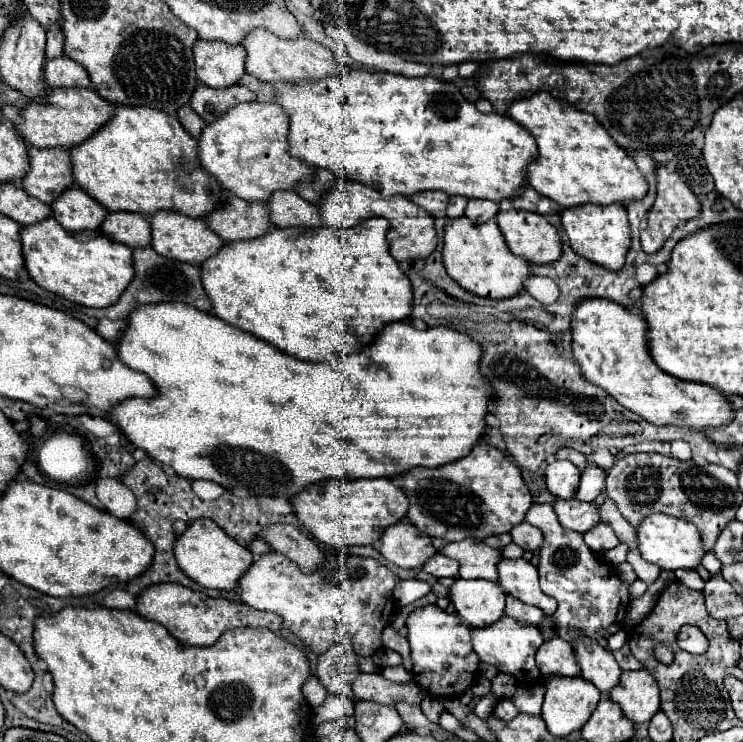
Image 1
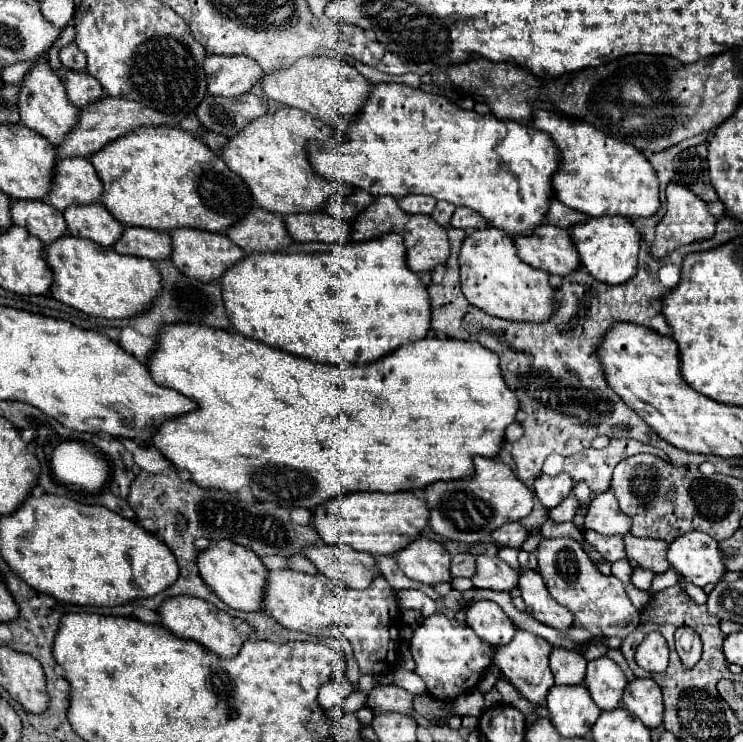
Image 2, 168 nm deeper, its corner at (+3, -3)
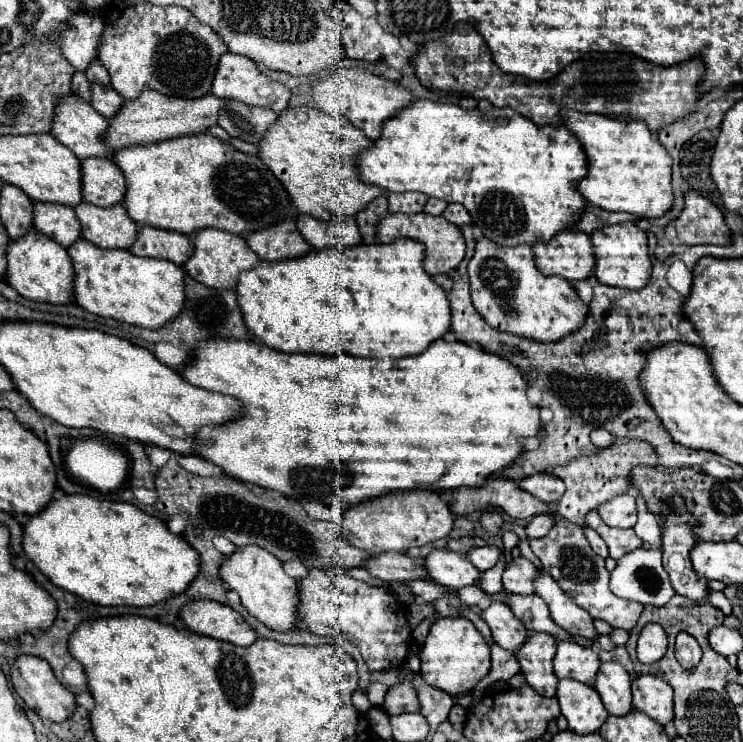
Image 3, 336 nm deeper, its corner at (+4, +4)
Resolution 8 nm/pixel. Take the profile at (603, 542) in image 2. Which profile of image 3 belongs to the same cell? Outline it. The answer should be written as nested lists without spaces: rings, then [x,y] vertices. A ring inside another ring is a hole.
[[[594,509],[586,513],[586,525],[592,527],[606,541],[612,559],[620,559],[622,555],[626,555],[626,553],[630,553],[642,545],[642,541],[636,537],[636,533],[632,529],[608,527],[606,523],[602,523],[598,511],[594,511]]]

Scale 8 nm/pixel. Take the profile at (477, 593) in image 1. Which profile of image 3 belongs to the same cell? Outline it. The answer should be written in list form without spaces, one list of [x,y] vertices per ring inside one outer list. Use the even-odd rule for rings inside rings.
[[[492,601],[488,609],[482,611],[482,619],[488,623],[494,641],[508,651],[516,651],[520,641],[526,639],[526,627],[514,617],[510,607],[500,601]]]

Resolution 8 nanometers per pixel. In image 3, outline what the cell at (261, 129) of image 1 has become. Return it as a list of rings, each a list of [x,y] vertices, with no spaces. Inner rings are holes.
[[[288,107],[266,129],[258,141],[258,159],[286,189],[290,203],[314,219],[354,217],[374,197],[386,193],[374,185],[360,181],[356,173],[356,155],[370,147],[372,141],[346,117],[330,117],[314,107]]]

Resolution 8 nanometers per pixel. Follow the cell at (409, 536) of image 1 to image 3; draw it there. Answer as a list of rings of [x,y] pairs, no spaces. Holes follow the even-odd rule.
[[[432,549],[426,559],[424,567],[434,583],[446,585],[452,589],[460,589],[466,585],[474,585],[480,579],[478,569],[466,561],[464,553],[456,553],[450,549]]]

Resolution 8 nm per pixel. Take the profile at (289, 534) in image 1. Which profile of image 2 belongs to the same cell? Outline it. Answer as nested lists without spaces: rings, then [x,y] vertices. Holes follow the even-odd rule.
[[[317,544],[313,548],[305,548],[303,554],[319,568],[323,576],[341,580],[355,590],[367,588],[371,580],[381,574],[377,560],[371,554],[363,554],[347,546]]]

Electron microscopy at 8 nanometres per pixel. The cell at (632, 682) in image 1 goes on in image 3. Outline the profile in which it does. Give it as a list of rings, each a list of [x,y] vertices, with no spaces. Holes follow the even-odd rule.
[[[638,675],[632,681],[632,705],[660,725],[672,721],[672,687],[656,675]]]

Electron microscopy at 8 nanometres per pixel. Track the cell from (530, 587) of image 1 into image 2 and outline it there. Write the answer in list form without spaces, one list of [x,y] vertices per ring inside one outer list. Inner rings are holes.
[[[533,570],[523,572],[521,580],[519,580],[519,590],[521,590],[521,598],[525,600],[527,612],[535,620],[539,620],[551,628],[557,628],[561,632],[569,630],[573,626],[571,612],[565,606],[561,606],[557,600],[551,598],[539,572],[533,572]]]

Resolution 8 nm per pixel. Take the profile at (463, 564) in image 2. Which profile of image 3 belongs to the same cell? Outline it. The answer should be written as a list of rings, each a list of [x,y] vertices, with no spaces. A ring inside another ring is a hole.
[[[486,545],[486,547],[474,547],[468,551],[468,561],[480,571],[484,573],[486,569],[494,567],[496,561],[498,561],[498,555],[500,555],[500,549],[494,547],[494,545]]]

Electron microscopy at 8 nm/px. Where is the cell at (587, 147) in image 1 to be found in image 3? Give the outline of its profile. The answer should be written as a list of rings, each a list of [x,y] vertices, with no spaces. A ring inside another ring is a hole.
[[[562,109],[560,117],[564,127],[582,143],[588,159],[588,173],[576,183],[578,193],[588,203],[604,211],[626,211],[644,219],[662,217],[672,207],[670,155],[652,137],[646,125],[642,125],[642,121],[624,123],[604,115],[578,113],[570,109]]]

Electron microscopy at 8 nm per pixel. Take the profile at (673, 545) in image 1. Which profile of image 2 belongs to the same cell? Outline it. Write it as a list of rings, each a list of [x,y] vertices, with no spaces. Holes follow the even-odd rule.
[[[687,532],[673,540],[667,550],[667,560],[687,582],[701,588],[717,584],[727,572],[719,542],[703,532]]]

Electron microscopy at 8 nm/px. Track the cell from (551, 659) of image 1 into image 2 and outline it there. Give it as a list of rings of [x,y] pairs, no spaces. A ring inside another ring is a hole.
[[[553,648],[551,652],[551,672],[555,678],[555,684],[575,686],[583,682],[587,668],[587,660],[577,650],[565,650],[565,648]]]

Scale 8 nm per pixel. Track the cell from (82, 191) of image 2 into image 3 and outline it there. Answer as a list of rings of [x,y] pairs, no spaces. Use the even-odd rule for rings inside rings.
[[[88,157],[88,159],[80,161],[80,167],[82,167],[82,199],[86,203],[110,207],[124,199],[124,175],[114,165],[114,161],[106,159],[106,157]]]

